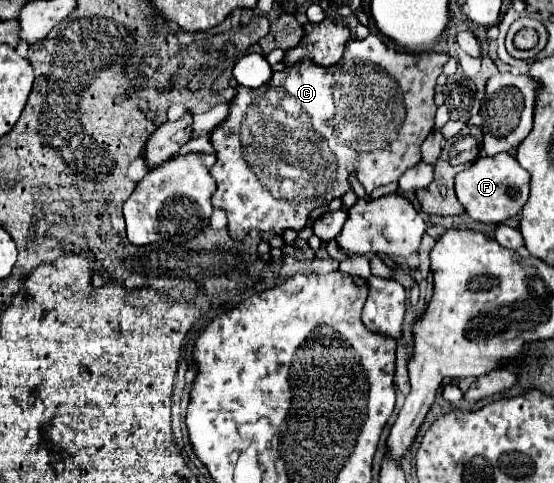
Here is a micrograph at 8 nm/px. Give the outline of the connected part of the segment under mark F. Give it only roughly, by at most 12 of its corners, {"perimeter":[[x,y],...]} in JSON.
{"perimeter":[[509,154],[455,176],[465,212],[501,224],[521,212],[529,172]]}

